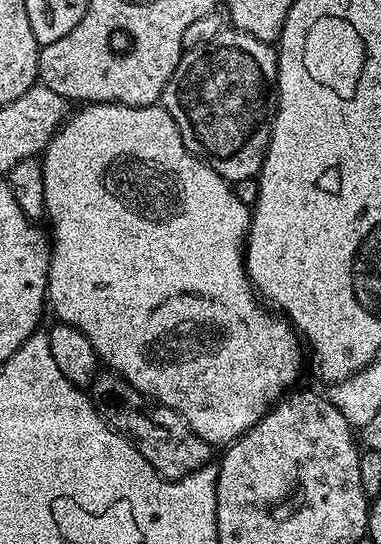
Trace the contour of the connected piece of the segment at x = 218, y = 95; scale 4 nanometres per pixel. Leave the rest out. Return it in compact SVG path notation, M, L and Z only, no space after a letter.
M224 29L201 46L184 50L173 77L169 77L165 85L161 105L173 117L187 148L233 185L237 181L256 178L263 167L275 120L278 89L279 57L276 48L243 31Z

